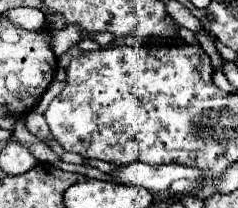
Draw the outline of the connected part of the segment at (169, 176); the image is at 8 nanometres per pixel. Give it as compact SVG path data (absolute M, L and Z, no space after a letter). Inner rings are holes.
M134 162L120 166L114 172L114 180L122 184L136 184L144 186L150 192L164 192L174 180L188 178L188 180L198 180L202 178L202 170L194 170L192 166L182 166L182 164L160 164L160 166L150 166L144 162Z

